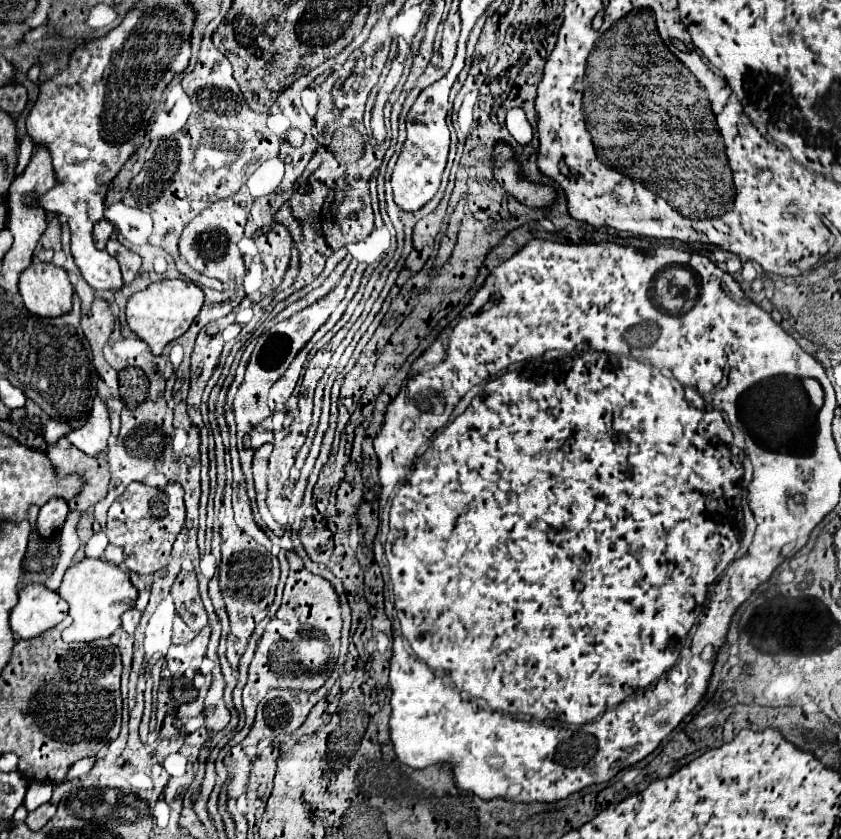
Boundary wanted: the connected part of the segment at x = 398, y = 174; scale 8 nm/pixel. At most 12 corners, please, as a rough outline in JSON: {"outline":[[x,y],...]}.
{"outline":[[444,77],[424,89],[406,119],[392,171],[396,205],[422,209],[448,159]]}

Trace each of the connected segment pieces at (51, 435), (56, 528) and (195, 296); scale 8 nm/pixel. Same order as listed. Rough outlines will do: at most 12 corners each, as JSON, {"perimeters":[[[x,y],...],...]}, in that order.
{"perimeters":[[[46,417],[44,439],[56,443],[58,437],[72,431],[64,421]],[[50,499],[38,513],[36,531],[52,537],[68,515],[64,499]],[[162,279],[126,305],[154,355],[184,335],[204,305],[192,281]]]}

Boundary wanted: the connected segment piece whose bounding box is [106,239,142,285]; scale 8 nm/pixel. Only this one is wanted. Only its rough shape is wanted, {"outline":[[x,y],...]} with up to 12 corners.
{"outline":[[110,239],[106,251],[118,259],[124,283],[140,273],[142,259]]}

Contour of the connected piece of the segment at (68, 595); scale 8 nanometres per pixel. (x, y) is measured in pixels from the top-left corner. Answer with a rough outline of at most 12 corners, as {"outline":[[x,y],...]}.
{"outline":[[84,559],[58,593],[66,643],[112,637],[138,599],[128,571]]}

